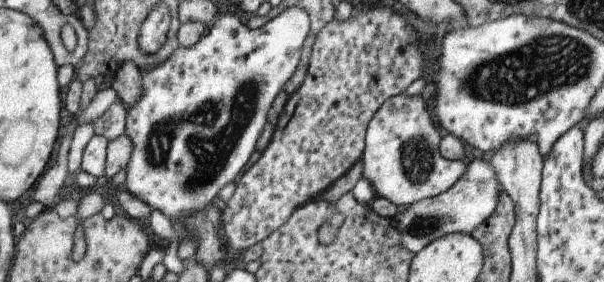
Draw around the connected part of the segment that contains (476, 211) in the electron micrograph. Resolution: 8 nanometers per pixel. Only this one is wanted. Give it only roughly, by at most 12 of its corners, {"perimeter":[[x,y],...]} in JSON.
{"perimeter":[[490,162],[468,164],[451,189],[398,211],[399,245],[416,254],[471,235],[501,191]]}

